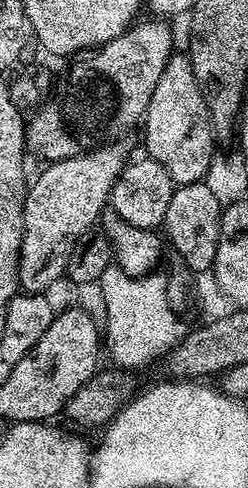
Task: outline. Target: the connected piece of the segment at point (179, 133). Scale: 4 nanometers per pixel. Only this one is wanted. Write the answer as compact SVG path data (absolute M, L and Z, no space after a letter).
M174 54L167 66L163 66L163 74L155 86L155 94L151 94L151 102L143 117L144 124L148 159L159 162L159 166L171 174L174 185L200 184L204 181L215 159L215 137L207 102L203 102L203 94L188 55Z

